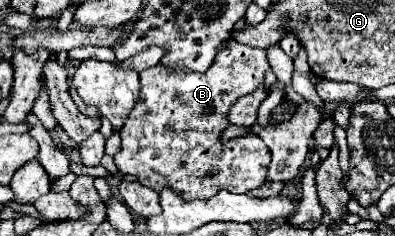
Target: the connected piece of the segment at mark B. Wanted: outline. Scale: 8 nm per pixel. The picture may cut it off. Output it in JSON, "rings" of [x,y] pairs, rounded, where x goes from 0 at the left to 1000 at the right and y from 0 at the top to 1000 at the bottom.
{"rings":[[[577,169],[552,203],[542,271],[516,314],[476,288],[435,297],[410,271],[359,297],[354,407],[304,551],[309,636],[289,661],[299,720],[344,746],[395,814],[430,788],[466,847],[537,839],[557,805],[623,822],[663,788],[684,695],[684,636],[663,593],[643,559],[572,610],[557,585],[582,534],[572,475],[592,424],[643,390],[668,347],[678,288],[668,212]]]}

